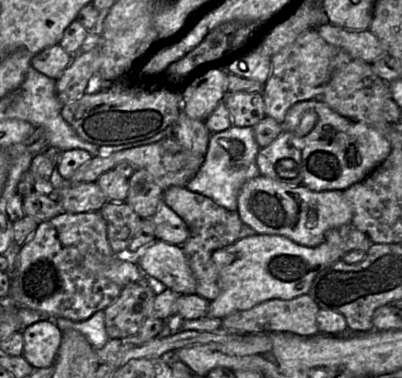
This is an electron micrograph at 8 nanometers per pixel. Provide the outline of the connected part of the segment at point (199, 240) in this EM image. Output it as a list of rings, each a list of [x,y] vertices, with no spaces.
[[[172,186],[163,194],[163,201],[187,224],[189,236],[181,246],[196,282],[196,294],[208,300],[215,300],[220,293],[219,275],[212,260],[214,251],[229,246],[236,241],[256,234],[246,225],[237,212],[229,211],[211,198],[190,191],[186,186]]]

